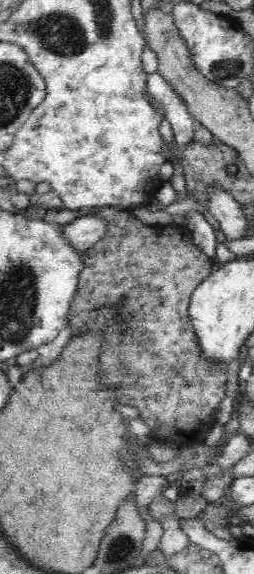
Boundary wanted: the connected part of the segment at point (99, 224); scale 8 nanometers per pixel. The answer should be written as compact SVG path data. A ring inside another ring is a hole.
M81 216L64 227L65 240L75 249L85 251L107 235L108 223L102 217Z

